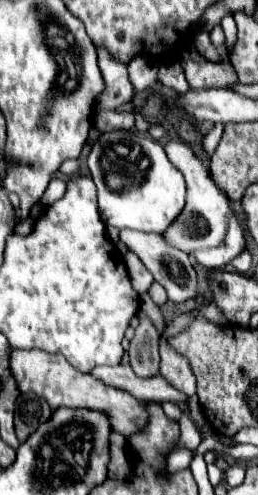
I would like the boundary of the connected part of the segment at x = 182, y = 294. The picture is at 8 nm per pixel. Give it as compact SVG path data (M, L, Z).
M121 229L119 239L127 245L127 249L131 253L139 255L139 259L151 271L155 281L165 287L165 291L173 303L183 303L197 295L197 273L195 273L193 265L189 263L187 253L171 247L163 237L159 237L155 233L139 233L139 231L131 231L131 229Z

